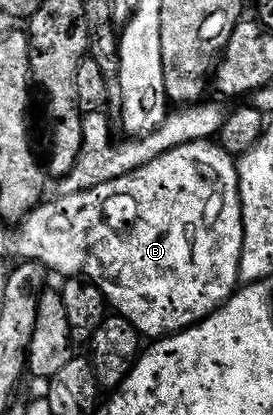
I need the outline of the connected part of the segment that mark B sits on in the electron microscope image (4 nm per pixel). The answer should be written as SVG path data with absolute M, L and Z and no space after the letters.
M213 140L184 143L155 161L141 165L136 171L124 175L120 179L112 179L108 183L100 183L100 187L92 187L88 191L68 193L59 196L59 201L47 200L27 215L26 220L17 226L18 253L22 261L38 261L46 266L51 274L63 273L63 278L81 277L90 281L105 295L107 302L116 308L117 316L127 317L138 329L143 338L161 339L171 337L174 333L182 333L193 325L198 325L206 317L212 316L226 304L229 297L234 296L240 285L240 255L244 247L244 219L242 218L242 200L238 190L238 167L235 158L222 150L221 144Z

